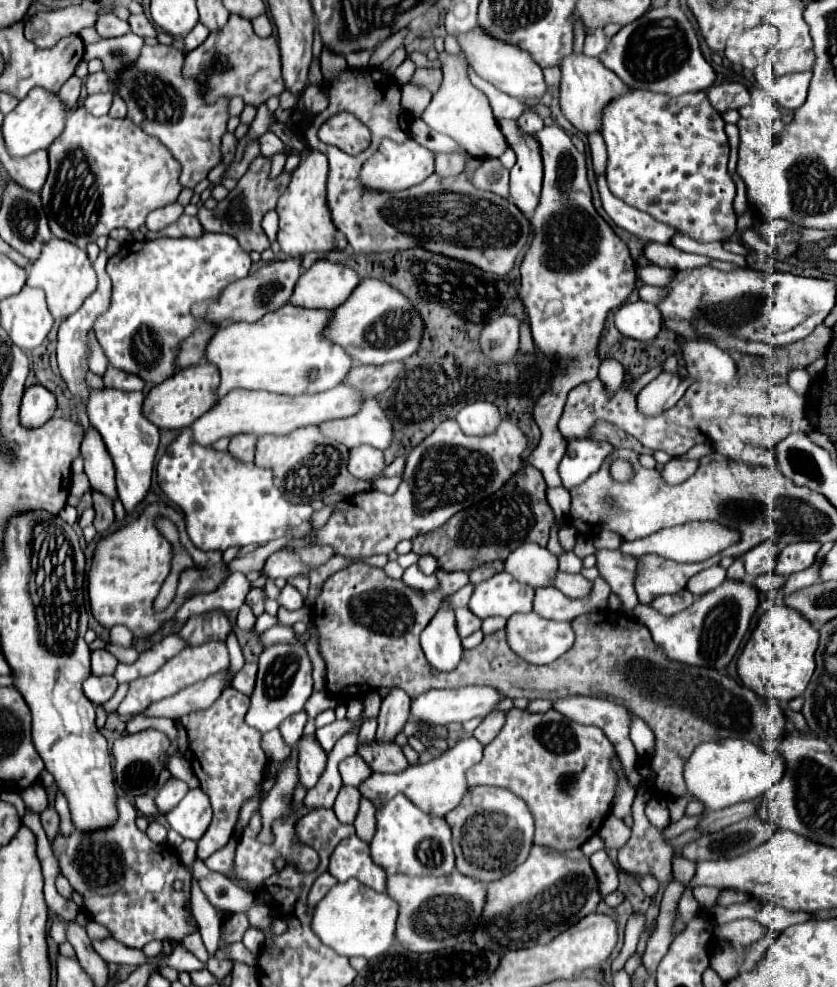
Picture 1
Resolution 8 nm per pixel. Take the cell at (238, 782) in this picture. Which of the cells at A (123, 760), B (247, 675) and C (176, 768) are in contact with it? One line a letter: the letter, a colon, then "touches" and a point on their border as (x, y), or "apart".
A: touches (168, 748)
B: touches (240, 691)
C: touches (190, 766)

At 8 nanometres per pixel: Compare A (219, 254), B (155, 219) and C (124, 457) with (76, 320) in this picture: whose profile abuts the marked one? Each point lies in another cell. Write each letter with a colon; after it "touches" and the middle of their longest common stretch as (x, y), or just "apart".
A: touches (111, 286)
B: apart
C: touches (88, 397)

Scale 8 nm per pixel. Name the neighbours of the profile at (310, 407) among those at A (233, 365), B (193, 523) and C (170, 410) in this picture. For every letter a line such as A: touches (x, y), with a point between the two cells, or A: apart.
A: touches (278, 393)
B: touches (197, 441)
C: touches (205, 412)

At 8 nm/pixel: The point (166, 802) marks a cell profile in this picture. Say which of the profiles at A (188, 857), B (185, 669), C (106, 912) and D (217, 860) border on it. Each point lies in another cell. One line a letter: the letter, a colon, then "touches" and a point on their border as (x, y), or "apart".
A: apart
B: apart
C: apart
D: apart

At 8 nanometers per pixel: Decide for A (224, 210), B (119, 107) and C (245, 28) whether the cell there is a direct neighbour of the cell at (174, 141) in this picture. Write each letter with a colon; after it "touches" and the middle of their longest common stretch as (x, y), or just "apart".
A: apart
B: touches (122, 98)
C: touches (189, 76)

